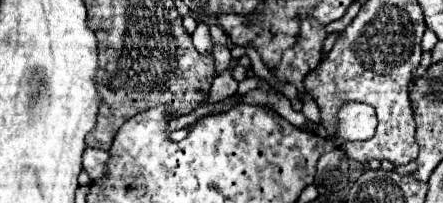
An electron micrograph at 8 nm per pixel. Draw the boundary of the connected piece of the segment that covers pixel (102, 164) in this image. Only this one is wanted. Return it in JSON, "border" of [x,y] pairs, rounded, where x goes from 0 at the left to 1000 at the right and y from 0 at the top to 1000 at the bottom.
{"border":[[[196,724],[196,744],[187,754],[187,823],[210,892],[242,872],[242,803],[246,803],[246,744]]]}

